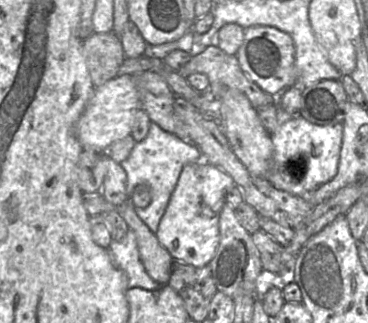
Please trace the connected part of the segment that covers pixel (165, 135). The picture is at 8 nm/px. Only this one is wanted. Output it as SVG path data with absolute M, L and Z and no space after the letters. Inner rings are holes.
M151 122L147 136L136 143L129 157L120 163L127 174L126 194L129 200L137 185L146 184L151 189L150 204L146 208L135 208L135 210L152 232L157 232L183 167L187 164L201 162L203 159L201 151L194 143L184 142Z

